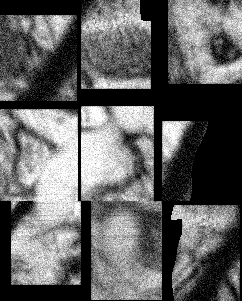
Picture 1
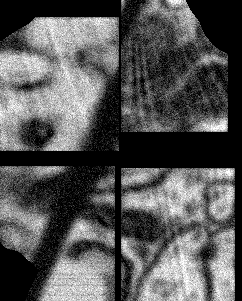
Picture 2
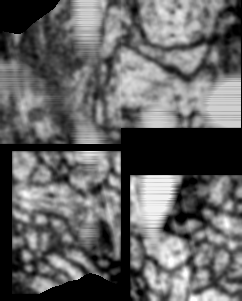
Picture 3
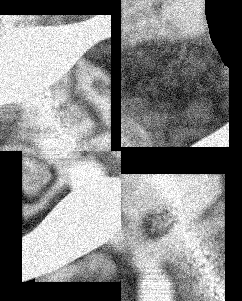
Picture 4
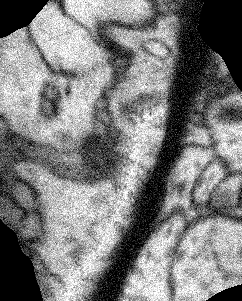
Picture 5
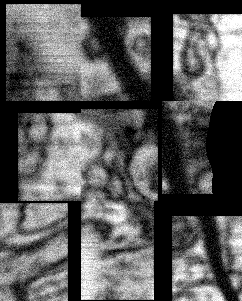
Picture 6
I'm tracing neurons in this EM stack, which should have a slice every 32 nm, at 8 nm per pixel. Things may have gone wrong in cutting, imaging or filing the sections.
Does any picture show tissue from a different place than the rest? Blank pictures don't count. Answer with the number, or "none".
3

